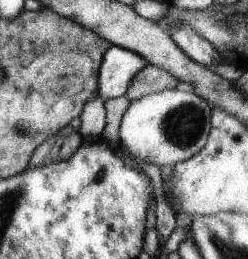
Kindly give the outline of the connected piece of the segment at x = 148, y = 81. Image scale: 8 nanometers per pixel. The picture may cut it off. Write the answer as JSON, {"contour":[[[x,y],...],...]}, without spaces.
{"contour":[[[144,65],[143,70],[136,71],[136,76],[131,80],[127,93],[123,96],[129,103],[134,99],[149,95],[153,92],[174,88],[178,79],[154,65]]]}

